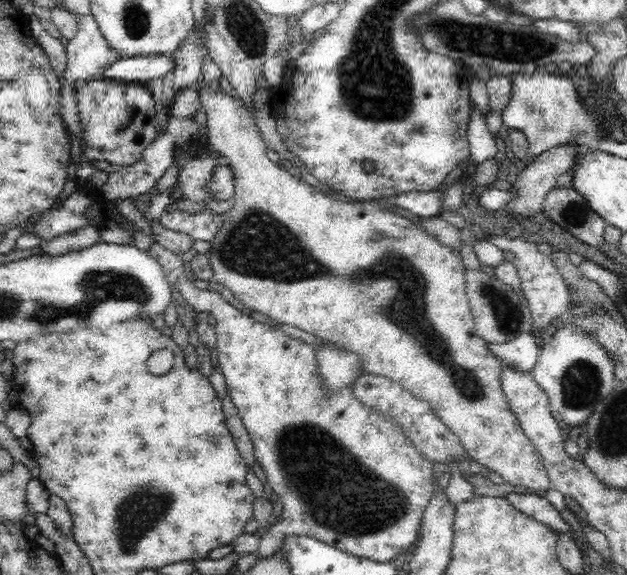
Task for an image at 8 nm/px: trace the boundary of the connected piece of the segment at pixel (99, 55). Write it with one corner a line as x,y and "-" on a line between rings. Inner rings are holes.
82,16
77,23
76,37
64,45
66,67
60,78
79,88
99,77
111,62
112,54
93,16

